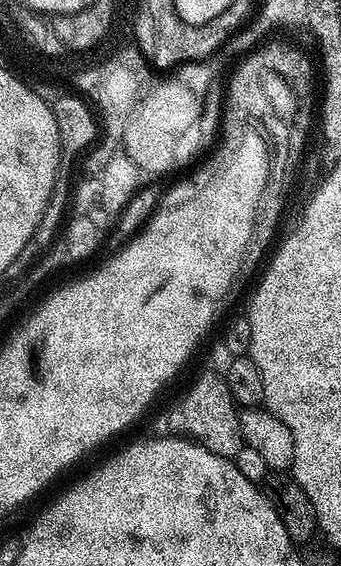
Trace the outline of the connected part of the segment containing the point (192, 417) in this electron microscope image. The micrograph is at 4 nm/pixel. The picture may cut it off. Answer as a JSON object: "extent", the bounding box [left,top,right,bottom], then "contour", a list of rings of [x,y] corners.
{"extent":[168,373,245,459],"contour":[[[207,373],[200,375],[192,383],[192,388],[168,411],[168,427],[173,436],[187,437],[202,444],[210,453],[224,459],[232,459],[245,446],[243,433],[240,431],[240,414],[232,400],[230,389],[223,374]]]}

